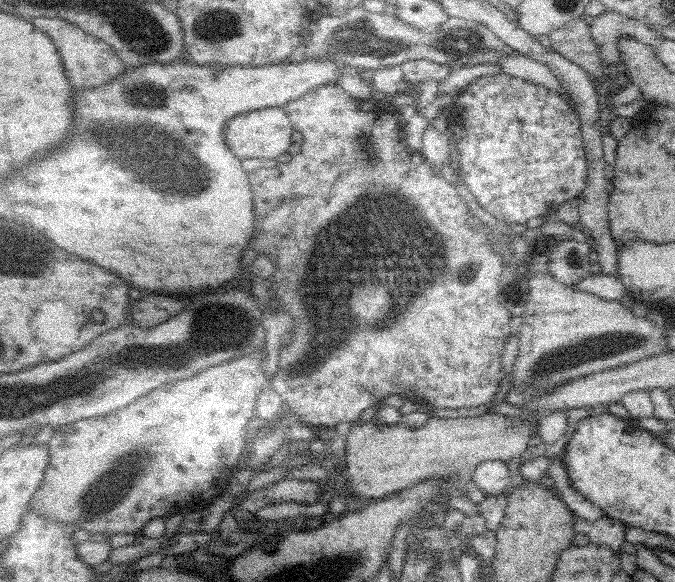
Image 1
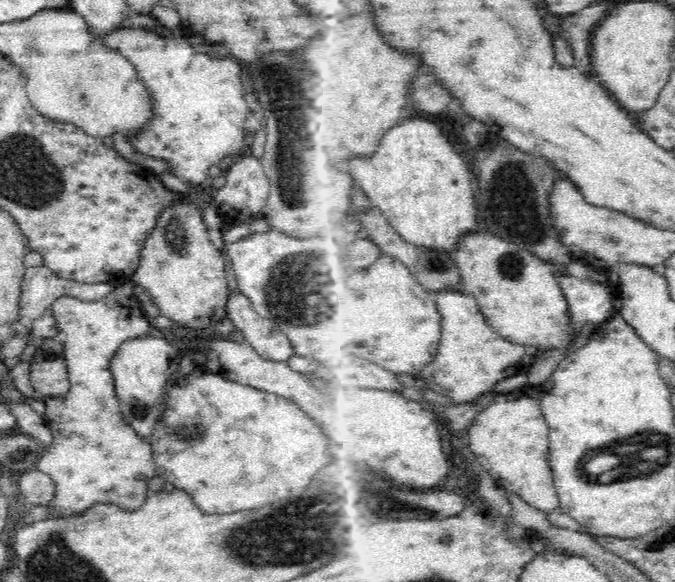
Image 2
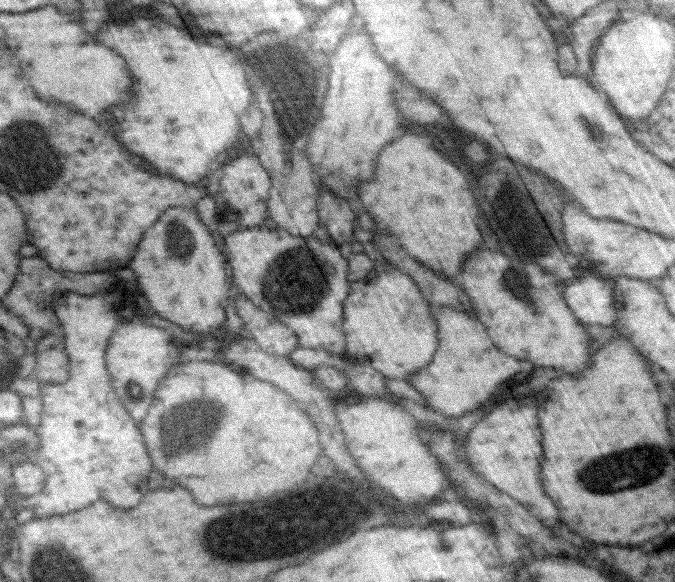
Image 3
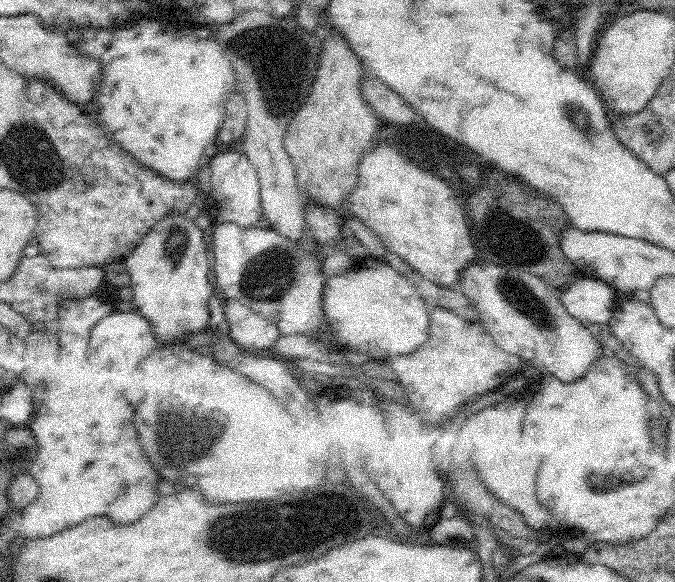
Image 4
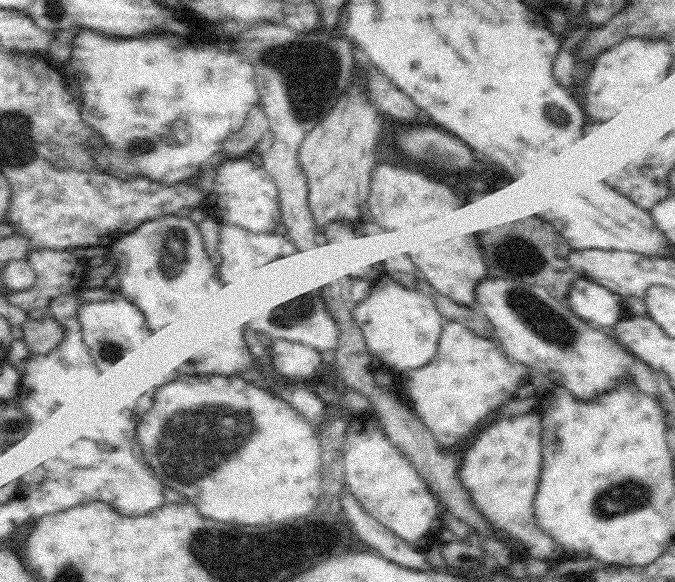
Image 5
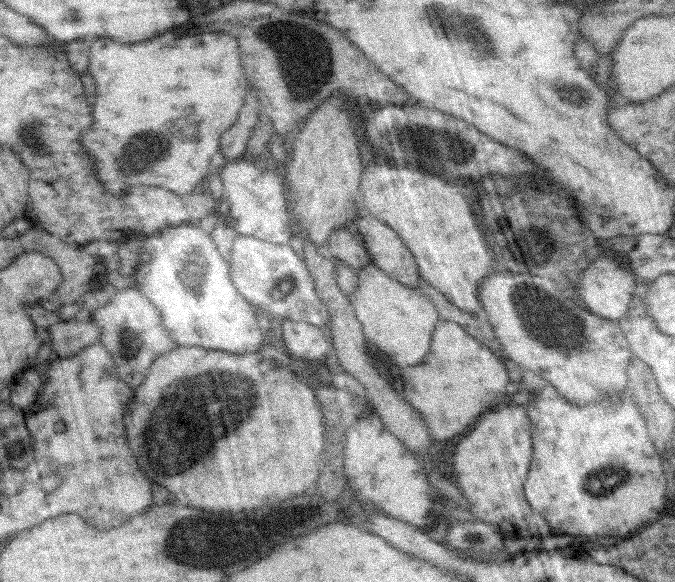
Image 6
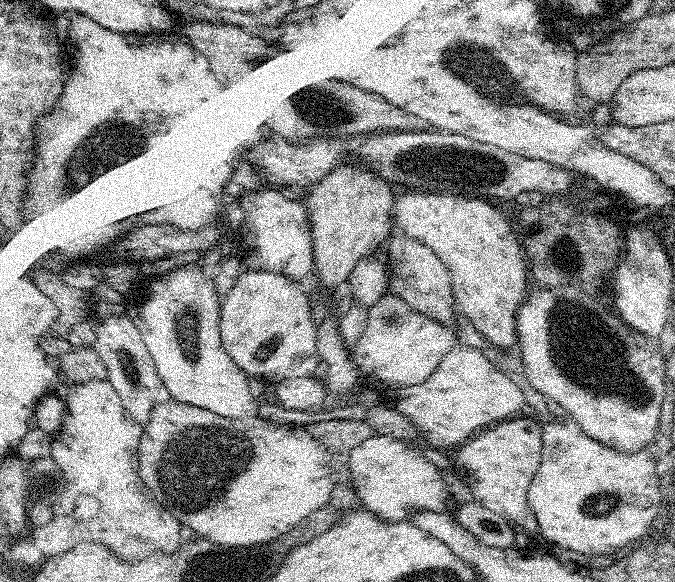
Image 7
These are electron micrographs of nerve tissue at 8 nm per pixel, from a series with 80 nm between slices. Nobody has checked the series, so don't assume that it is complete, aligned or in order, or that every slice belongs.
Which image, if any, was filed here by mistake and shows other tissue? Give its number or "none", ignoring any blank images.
1

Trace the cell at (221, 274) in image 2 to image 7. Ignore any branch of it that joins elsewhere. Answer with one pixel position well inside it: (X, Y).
(178, 325)

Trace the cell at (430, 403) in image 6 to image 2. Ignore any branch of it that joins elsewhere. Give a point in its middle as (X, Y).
(472, 359)

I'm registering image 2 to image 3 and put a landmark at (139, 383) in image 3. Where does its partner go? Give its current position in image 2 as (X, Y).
(139, 392)

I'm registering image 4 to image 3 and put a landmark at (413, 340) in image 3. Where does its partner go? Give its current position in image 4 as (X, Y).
(407, 328)

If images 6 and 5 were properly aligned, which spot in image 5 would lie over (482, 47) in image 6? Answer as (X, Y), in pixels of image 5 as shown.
(475, 60)

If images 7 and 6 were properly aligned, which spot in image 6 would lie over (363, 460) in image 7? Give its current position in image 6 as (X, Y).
(354, 451)

